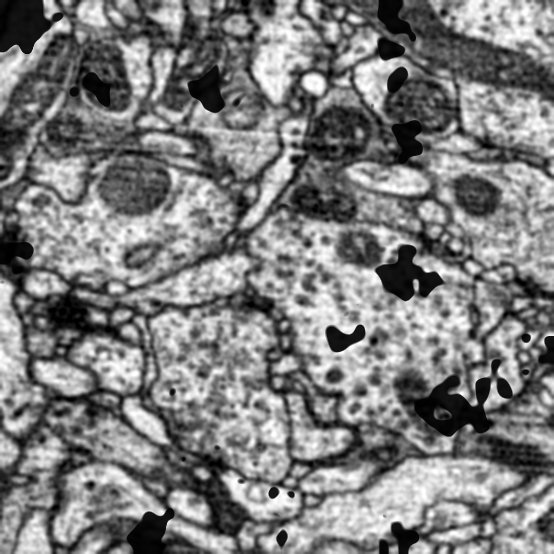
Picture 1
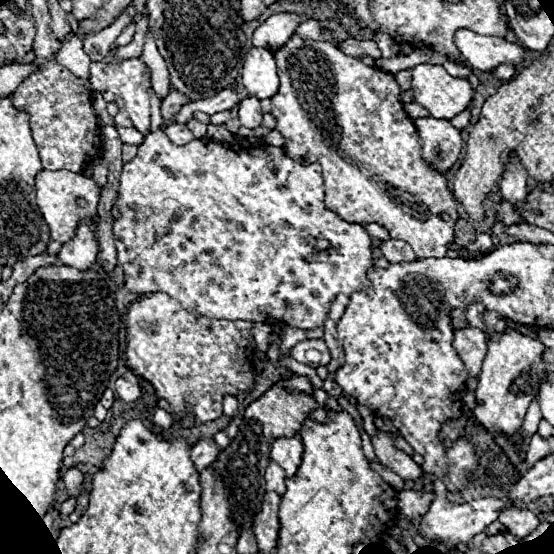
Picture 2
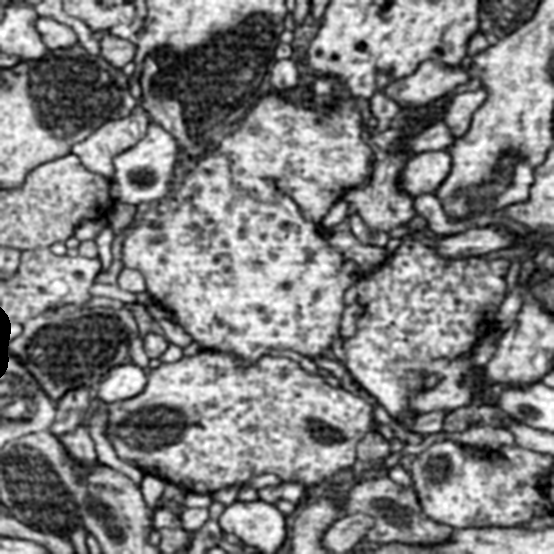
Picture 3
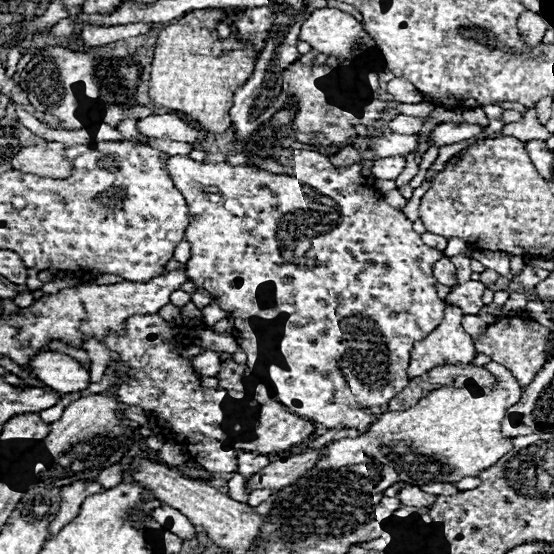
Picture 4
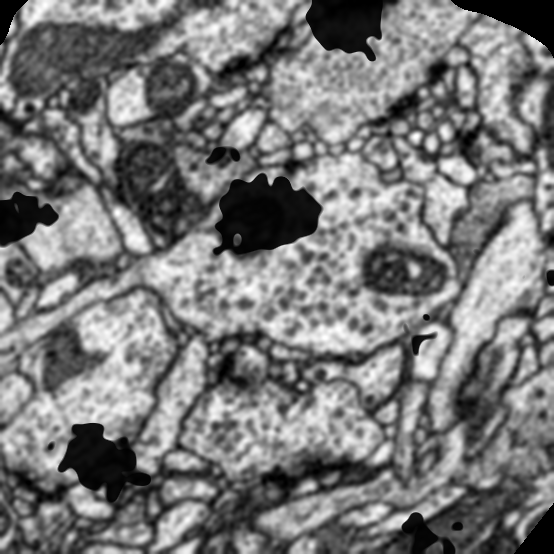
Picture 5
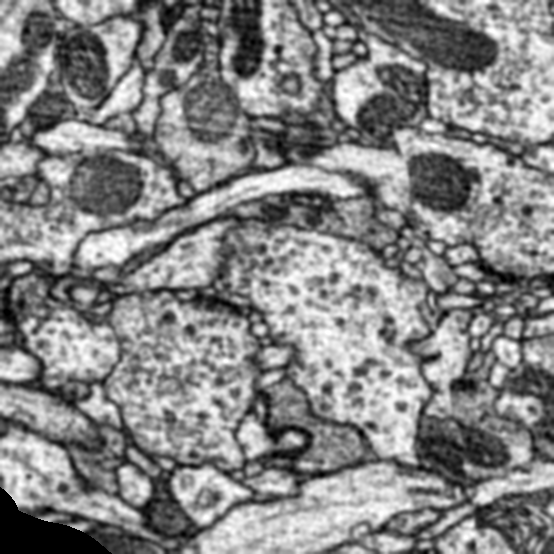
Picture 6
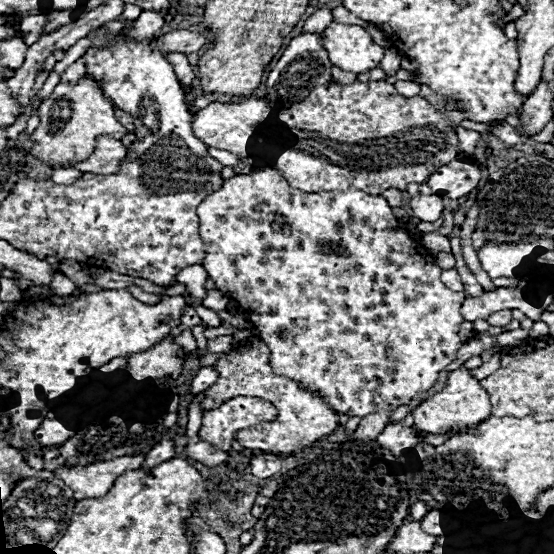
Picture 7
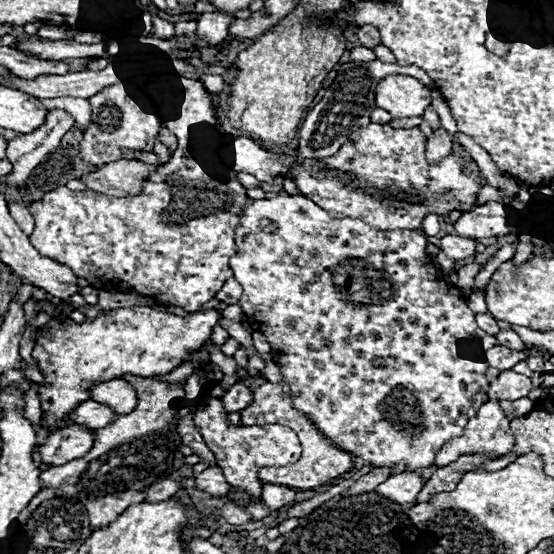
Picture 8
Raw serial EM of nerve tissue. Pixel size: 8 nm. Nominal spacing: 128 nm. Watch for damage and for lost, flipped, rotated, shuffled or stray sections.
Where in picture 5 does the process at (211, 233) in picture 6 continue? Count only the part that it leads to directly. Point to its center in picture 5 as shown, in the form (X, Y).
(179, 388)

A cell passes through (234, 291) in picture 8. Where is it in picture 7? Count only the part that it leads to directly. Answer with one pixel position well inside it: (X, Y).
(194, 276)

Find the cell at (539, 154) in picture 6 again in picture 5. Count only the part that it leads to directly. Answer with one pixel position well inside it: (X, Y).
(301, 33)

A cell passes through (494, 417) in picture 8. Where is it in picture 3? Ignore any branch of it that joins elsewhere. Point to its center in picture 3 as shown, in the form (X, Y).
(106, 141)

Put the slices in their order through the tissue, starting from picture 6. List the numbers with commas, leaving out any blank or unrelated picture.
6, 1, 5, 4, 8, 7, 2, 3

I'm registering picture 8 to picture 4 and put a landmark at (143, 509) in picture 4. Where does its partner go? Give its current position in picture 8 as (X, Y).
(169, 535)

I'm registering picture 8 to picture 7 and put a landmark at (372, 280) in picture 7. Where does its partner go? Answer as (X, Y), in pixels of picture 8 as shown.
(401, 318)

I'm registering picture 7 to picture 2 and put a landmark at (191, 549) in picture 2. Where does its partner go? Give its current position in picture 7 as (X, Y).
(95, 496)

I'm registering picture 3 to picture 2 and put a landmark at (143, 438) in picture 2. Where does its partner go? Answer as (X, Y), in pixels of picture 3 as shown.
(334, 53)

